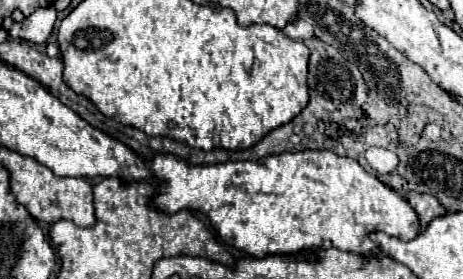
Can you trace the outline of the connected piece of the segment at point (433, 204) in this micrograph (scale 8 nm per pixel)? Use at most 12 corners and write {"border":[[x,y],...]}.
{"border":[[406,193],[406,201],[416,209],[420,225],[426,227],[446,209],[432,195]]}

